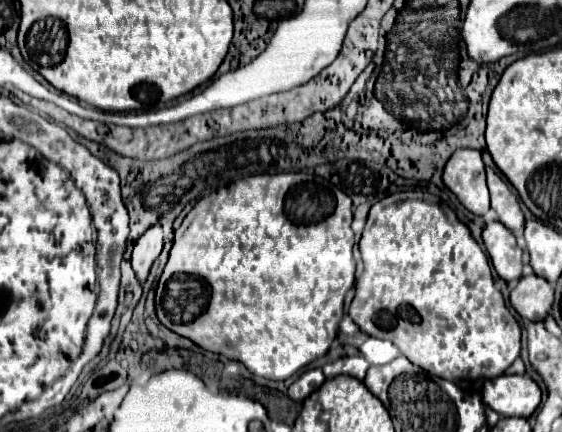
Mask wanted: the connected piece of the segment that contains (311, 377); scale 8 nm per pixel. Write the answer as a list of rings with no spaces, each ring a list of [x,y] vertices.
[[[319,368],[307,370],[303,376],[299,376],[299,378],[291,384],[289,396],[291,396],[293,400],[305,400],[313,390],[317,390],[317,388],[323,384],[323,380],[325,380],[325,376],[323,376],[323,372],[321,372]]]

